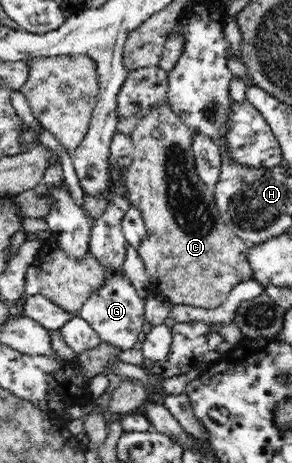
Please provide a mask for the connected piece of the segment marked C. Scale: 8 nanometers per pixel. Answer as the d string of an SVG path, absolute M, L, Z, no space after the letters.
M167 101L155 104L130 134L133 158L126 168L128 197L132 206L141 211L146 233L138 253L149 276L149 287L156 294L165 295L174 305L189 305L204 309L221 306L231 289L239 283L253 279L248 261L249 246L241 237L233 234L220 217L211 187L203 184L195 168L191 142L197 132L186 125L168 105Z

